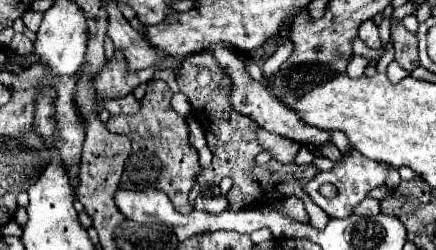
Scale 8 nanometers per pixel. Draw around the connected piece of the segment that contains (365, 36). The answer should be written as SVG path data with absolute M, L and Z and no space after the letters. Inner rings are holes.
M373 20L363 22L359 26L359 38L369 46L369 48L381 48L381 40L379 40L379 32L377 32L377 24Z

